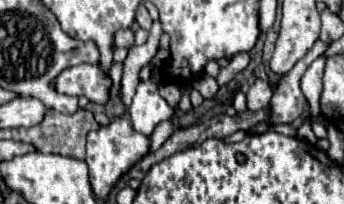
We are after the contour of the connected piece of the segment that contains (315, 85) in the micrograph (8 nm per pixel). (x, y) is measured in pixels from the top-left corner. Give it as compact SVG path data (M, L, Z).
M325 57L315 59L301 79L301 91L311 105L311 117L321 119L321 109L317 109L317 101L321 97L321 73L325 67Z

